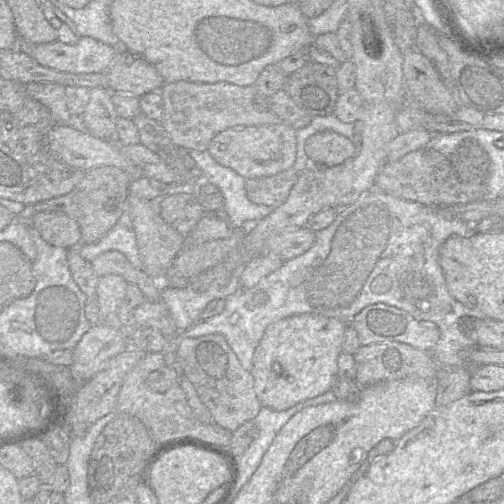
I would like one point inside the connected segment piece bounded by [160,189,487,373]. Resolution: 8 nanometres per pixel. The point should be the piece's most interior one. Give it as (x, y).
(380, 249)

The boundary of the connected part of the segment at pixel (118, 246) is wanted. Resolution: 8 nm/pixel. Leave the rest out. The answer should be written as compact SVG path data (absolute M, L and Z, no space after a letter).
M118 223L93 244L81 243L77 251L87 262L91 262L98 255L106 251L118 251L125 256L128 262L136 269L142 270L143 263L138 251L137 239L133 229L125 228Z

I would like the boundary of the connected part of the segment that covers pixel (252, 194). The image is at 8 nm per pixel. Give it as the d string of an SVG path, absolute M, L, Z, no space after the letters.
M290 168L268 177L246 179L246 195L254 204L278 207L289 196L298 175L293 168Z

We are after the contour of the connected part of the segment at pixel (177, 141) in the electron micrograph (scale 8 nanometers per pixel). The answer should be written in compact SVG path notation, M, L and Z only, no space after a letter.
M177 81L164 84L159 93L163 100L163 117L160 123L174 145L187 150L206 151L211 139L228 128L281 122L272 111L258 111L254 108L253 99L256 94L254 85Z

